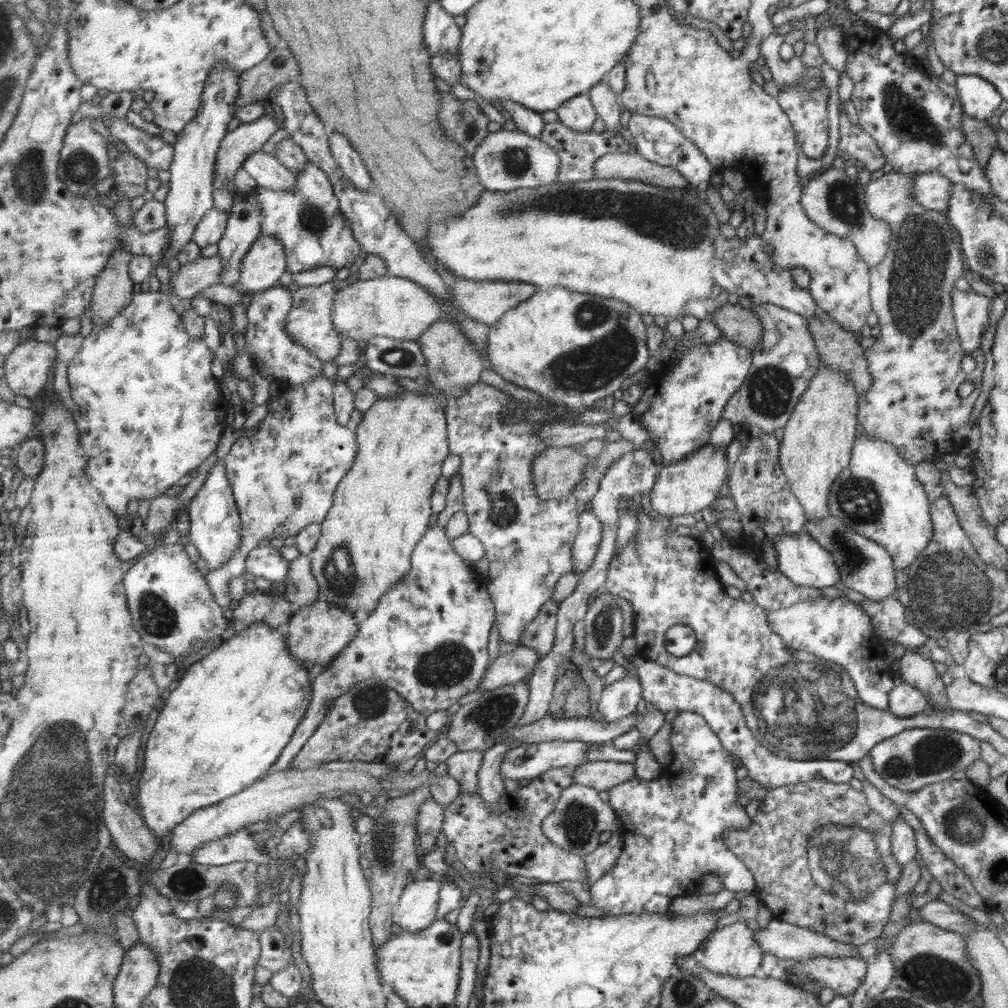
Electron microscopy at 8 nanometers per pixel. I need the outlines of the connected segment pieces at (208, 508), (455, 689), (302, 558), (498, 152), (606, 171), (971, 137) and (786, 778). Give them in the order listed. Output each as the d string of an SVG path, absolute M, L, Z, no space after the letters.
M224 460L209 471L209 477L189 504L190 540L206 561L208 570L221 568L242 545L242 517L234 497Z
M460 472L449 480L447 506L443 512L435 515L433 524L427 528L425 537L417 544L412 554L413 566L411 574L398 585L389 589L379 601L375 612L363 617L358 623L358 636L350 642L349 646L319 673L312 682L314 697L312 698L308 713L301 724L295 729L290 744L282 752L281 758L275 762L270 774L285 771L290 768L292 761L301 752L306 742L315 734L319 725L326 720L333 708L334 700L343 696L353 685L365 679L375 677L381 679L393 690L397 690L407 702L427 717L434 712L447 710L459 698L469 692L479 689L482 680L489 670L491 658L489 657L489 636L491 628L497 622L496 606L491 598L487 586L483 586L471 566L463 562L463 557L457 554L452 540L447 536L446 526L451 517L464 510L464 498Z
M303 553L290 562L290 577L284 582L285 595L296 608L319 601L320 586L312 570L312 560Z
M517 129L490 132L474 152L474 163L486 190L501 192L557 184L562 165L555 148L543 142L539 136Z
M611 153L602 156L595 165L596 178L640 180L665 188L688 188L689 181L671 167L647 160L641 153Z
M965 113L960 118L960 125L966 141L972 148L974 159L984 172L987 160L991 153L994 153L994 148L998 147L994 131L989 124L975 120Z
M638 654L634 657L633 666L632 671L637 674L642 682L642 696L645 701L654 704L665 713L671 712L671 710L679 710L703 715L703 718L706 718L706 721L710 723L711 728L715 731L727 754L731 754L732 758L739 762L740 766L745 766L747 778L753 783L759 784L759 787L762 787L765 791L814 779L824 779L833 783L849 783L852 778L852 768L848 762L839 760L800 761L797 759L782 759L775 755L773 751L767 750L763 744L760 744L754 738L751 730L746 726L746 721L737 699L729 691L715 686L713 682L682 675Z

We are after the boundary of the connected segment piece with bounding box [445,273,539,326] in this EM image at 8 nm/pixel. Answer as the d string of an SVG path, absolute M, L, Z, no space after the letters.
M453 273L445 274L446 285L449 291L455 295L455 305L471 319L489 326L499 323L504 314L509 310L522 305L523 302L538 293L538 286L523 281L495 281L469 280L465 277L456 277Z

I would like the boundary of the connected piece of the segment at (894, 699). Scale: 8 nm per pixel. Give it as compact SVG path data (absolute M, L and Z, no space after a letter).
M904 680L888 692L887 711L899 718L921 714L928 708L928 698Z

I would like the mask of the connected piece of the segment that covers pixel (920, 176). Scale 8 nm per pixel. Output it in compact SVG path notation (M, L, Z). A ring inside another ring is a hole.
M916 173L912 178L912 197L927 210L945 212L948 205L948 192L953 186L950 180L937 173Z

